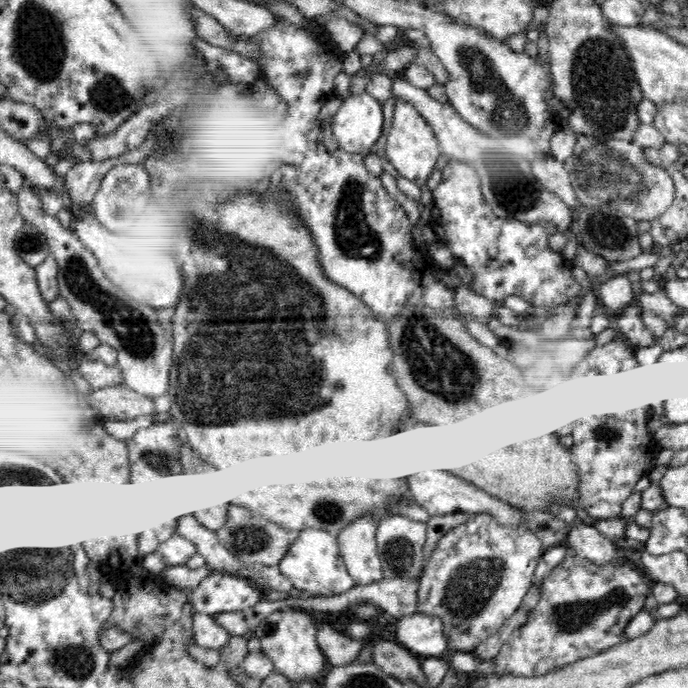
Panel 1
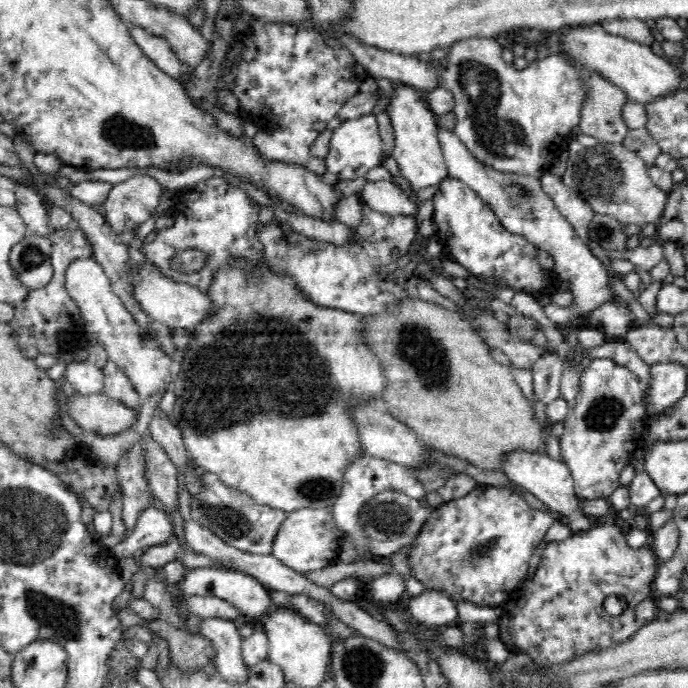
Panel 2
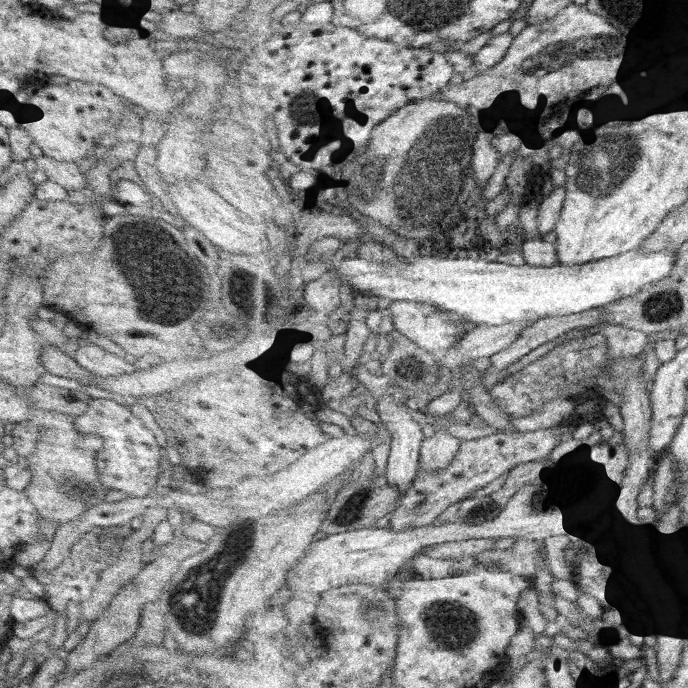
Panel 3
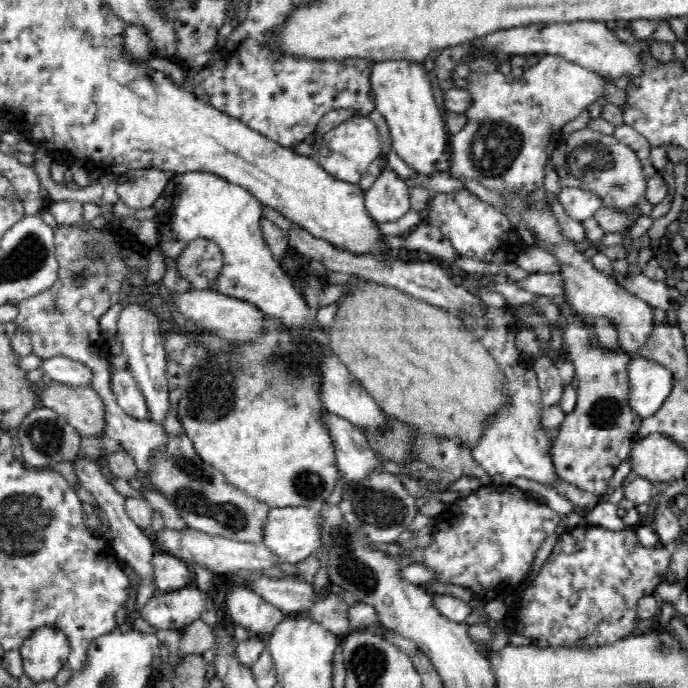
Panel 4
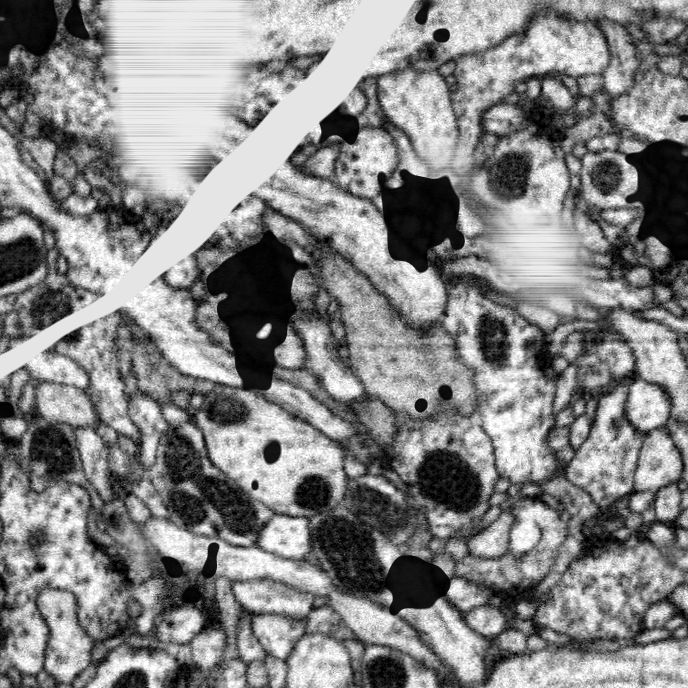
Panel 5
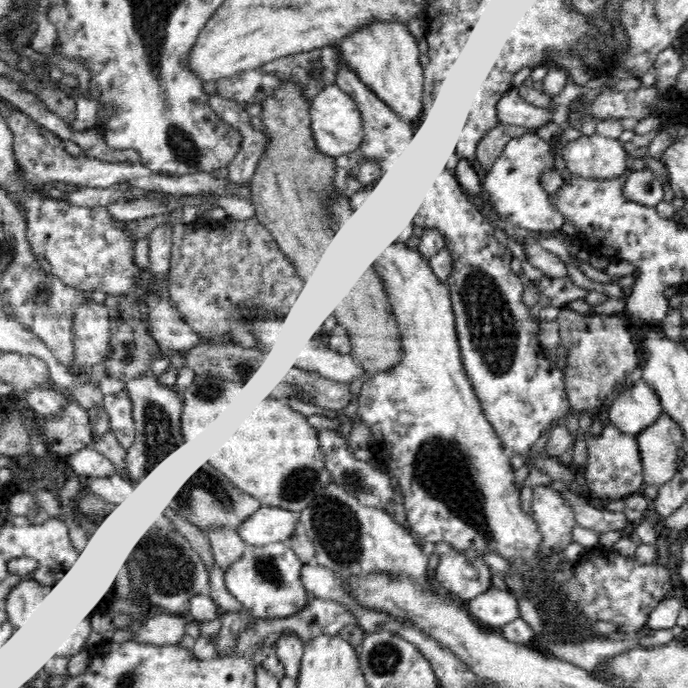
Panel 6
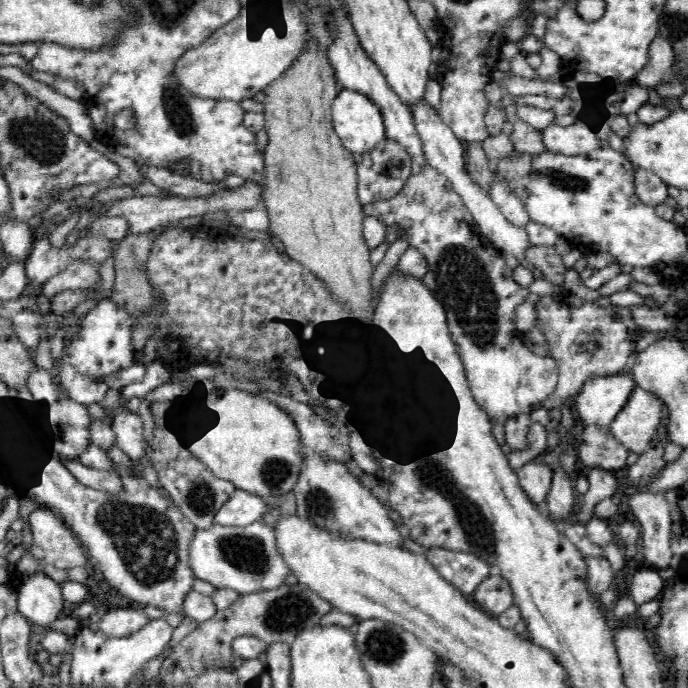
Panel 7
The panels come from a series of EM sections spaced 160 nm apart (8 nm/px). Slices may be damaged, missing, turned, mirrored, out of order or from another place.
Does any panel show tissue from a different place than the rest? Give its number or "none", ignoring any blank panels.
3

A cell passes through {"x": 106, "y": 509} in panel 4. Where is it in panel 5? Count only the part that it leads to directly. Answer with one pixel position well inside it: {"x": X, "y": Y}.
{"x": 93, "y": 452}

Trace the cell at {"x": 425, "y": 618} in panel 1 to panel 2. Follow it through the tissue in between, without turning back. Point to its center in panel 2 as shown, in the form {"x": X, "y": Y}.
{"x": 435, "y": 609}

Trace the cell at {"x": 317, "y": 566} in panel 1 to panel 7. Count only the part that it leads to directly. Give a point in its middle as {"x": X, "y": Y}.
{"x": 244, "y": 508}

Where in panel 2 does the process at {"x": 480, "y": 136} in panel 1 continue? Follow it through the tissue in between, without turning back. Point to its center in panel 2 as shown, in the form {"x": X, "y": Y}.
{"x": 518, "y": 201}

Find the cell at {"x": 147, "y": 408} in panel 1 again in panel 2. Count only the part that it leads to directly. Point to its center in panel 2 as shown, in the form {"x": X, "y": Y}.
{"x": 99, "y": 413}

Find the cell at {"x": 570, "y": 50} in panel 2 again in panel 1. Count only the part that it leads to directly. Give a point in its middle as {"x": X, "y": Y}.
{"x": 668, "y": 72}

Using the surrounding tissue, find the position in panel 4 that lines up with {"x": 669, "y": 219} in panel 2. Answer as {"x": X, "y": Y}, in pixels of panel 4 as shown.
{"x": 669, "y": 219}

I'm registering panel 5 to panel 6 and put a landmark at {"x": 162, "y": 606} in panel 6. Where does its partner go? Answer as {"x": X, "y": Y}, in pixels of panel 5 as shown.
{"x": 160, "y": 608}

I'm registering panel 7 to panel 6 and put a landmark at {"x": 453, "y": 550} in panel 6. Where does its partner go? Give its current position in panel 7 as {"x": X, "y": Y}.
{"x": 443, "y": 543}

